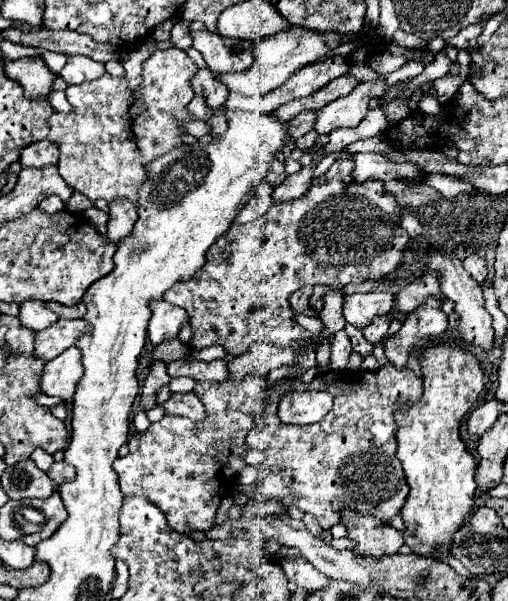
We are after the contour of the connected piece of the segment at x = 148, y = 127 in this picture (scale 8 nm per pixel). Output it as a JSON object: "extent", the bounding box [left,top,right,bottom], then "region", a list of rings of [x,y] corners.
{"extent":[48,49,196,203],"region":[[[158,49],[144,63],[142,87],[136,97],[126,89],[124,77],[118,79],[108,73],[94,81],[70,85],[66,97],[74,111],[68,115],[54,111],[50,115],[48,135],[50,141],[60,145],[58,169],[62,179],[92,201],[104,199],[112,203],[114,199],[130,199],[136,203],[136,193],[146,179],[144,165],[168,149],[182,145],[180,137],[186,135],[186,131],[178,121],[190,121],[184,107],[194,97],[190,81],[196,69],[184,51]]]}

